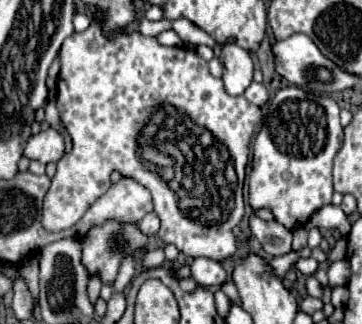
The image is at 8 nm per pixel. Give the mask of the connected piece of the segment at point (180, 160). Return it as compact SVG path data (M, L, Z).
M92 22L90 28L82 34L72 34L70 38L64 40L62 48L60 48L60 76L58 76L58 96L56 96L56 106L60 112L60 118L64 122L66 132L72 136L72 152L64 154L58 160L58 172L52 178L52 186L44 198L44 218L42 218L42 226L50 232L60 232L66 230L70 226L74 226L84 212L94 204L94 200L98 200L98 196L102 196L102 192L106 192L106 188L110 186L110 174L114 170L118 170L122 176L138 180L138 184L142 184L144 188L150 190L152 200L154 200L154 212L160 218L162 226L158 236L166 242L166 244L174 244L180 252L184 252L186 256L198 258L198 256L206 256L212 260L224 260L228 256L232 256L236 252L236 238L232 234L232 228L240 224L242 216L244 216L244 200L242 200L242 186L244 186L244 170L248 164L248 154L250 154L250 138L256 130L256 126L262 123L262 112L258 106L250 104L244 96L230 96L224 90L224 84L220 78L214 78L208 72L208 64L204 58L200 58L194 50L186 50L186 48L168 48L158 44L156 38L150 36L142 36L138 32L132 34L118 34L114 38L106 38L100 24Z

